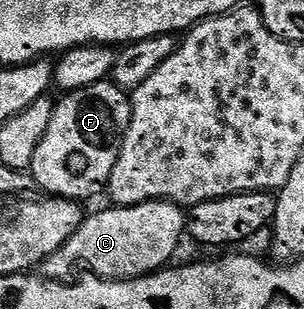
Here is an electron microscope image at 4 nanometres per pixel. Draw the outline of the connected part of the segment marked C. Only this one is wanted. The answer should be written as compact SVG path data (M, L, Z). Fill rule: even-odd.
M146 201L140 205L121 205L103 209L100 213L84 216L81 227L69 235L69 239L60 249L53 251L49 259L41 266L42 276L48 281L66 282L78 265L84 265L88 274L109 281L133 281L137 277L147 277L150 273L158 273L160 269L172 264L171 256L179 249L179 244L185 241L187 231L187 213L184 206L174 205L172 201Z

